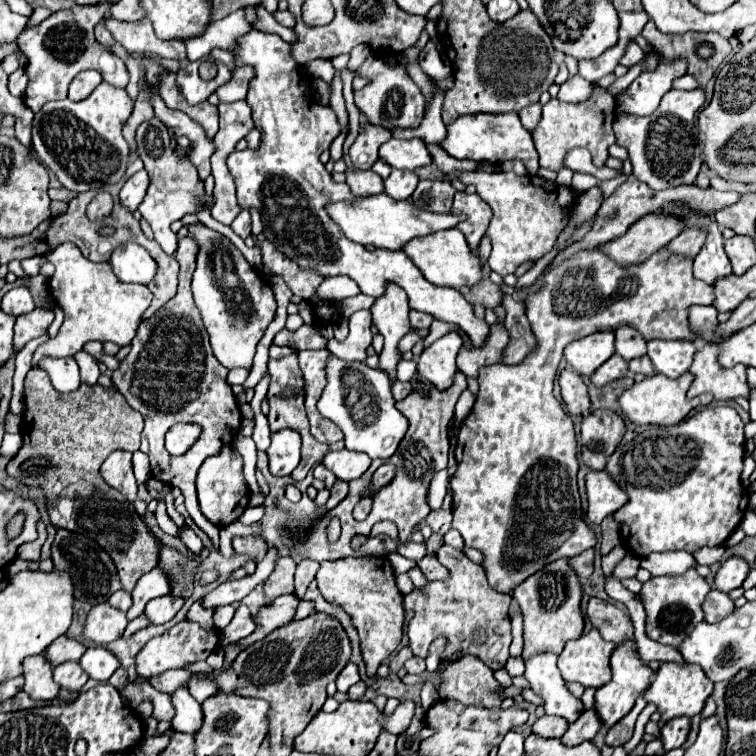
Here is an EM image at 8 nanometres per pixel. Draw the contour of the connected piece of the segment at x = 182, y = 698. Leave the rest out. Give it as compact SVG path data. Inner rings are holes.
M180 688L172 694L172 704L176 708L172 726L176 732L188 732L196 734L202 724L202 706L188 694L188 688Z

